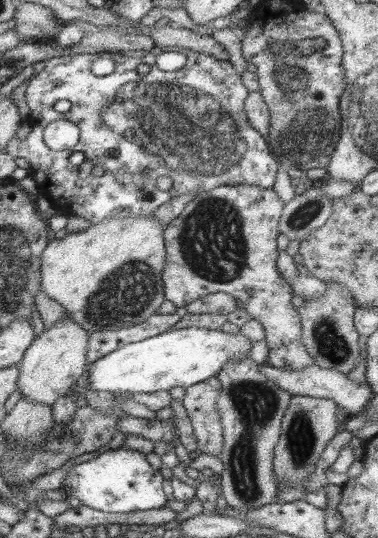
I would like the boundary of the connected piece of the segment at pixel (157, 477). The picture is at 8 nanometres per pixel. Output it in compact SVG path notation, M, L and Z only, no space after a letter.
M121 447L76 464L65 474L64 492L69 497L78 498L82 505L102 512L126 514L164 507L170 497L162 489L162 473L146 461L145 455L143 452Z

